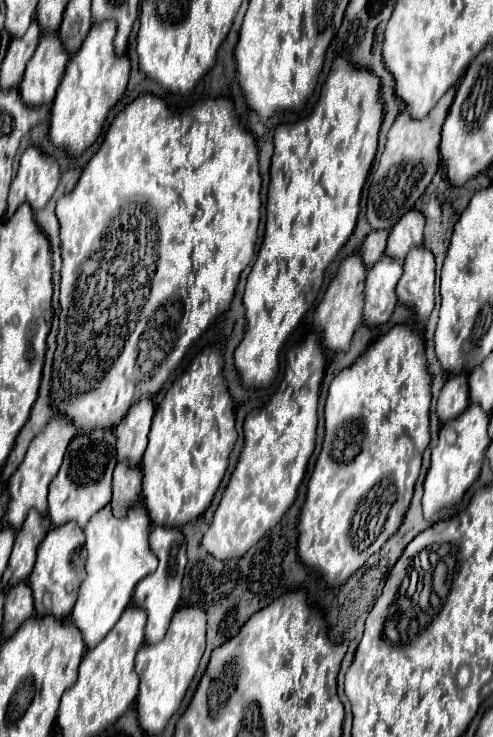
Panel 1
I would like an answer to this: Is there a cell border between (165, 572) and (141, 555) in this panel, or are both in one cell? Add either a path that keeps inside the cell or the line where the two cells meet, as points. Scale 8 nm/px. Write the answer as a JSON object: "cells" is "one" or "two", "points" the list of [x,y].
{"cells":"two","points":[[131,604],[138,583],[148,577],[148,575],[151,575],[157,567],[156,554],[153,554],[149,546],[149,536],[151,526],[153,525]]}

